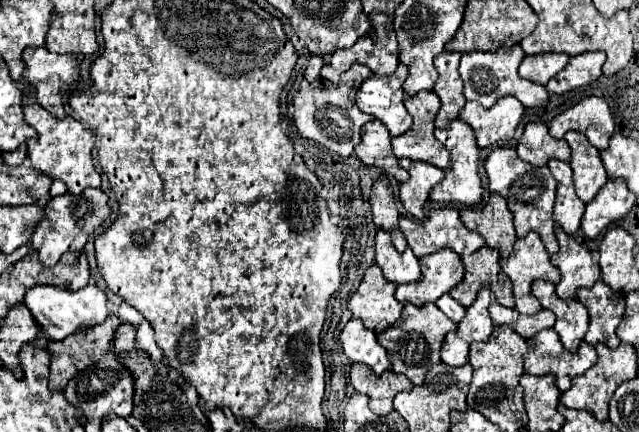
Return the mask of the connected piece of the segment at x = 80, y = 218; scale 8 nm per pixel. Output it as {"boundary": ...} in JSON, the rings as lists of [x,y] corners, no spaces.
{"boundary":[[[86,188],[80,196],[74,196],[74,194],[56,196],[46,206],[46,218],[34,230],[32,248],[38,252],[42,264],[54,266],[64,252],[68,250],[80,252],[88,242],[90,234],[96,232],[106,222],[108,216],[110,216],[108,196],[98,188]]]}

